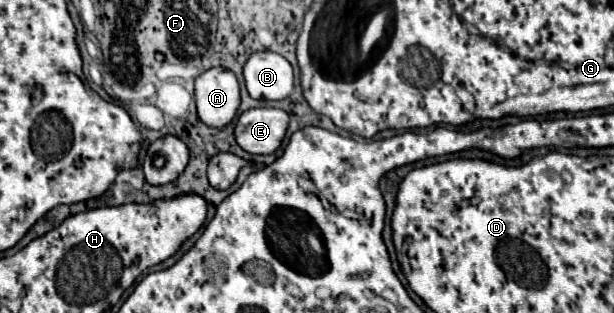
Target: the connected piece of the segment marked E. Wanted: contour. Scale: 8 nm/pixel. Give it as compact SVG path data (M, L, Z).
M249 109L235 127L235 137L241 149L251 155L275 153L289 127L289 115L283 109Z

